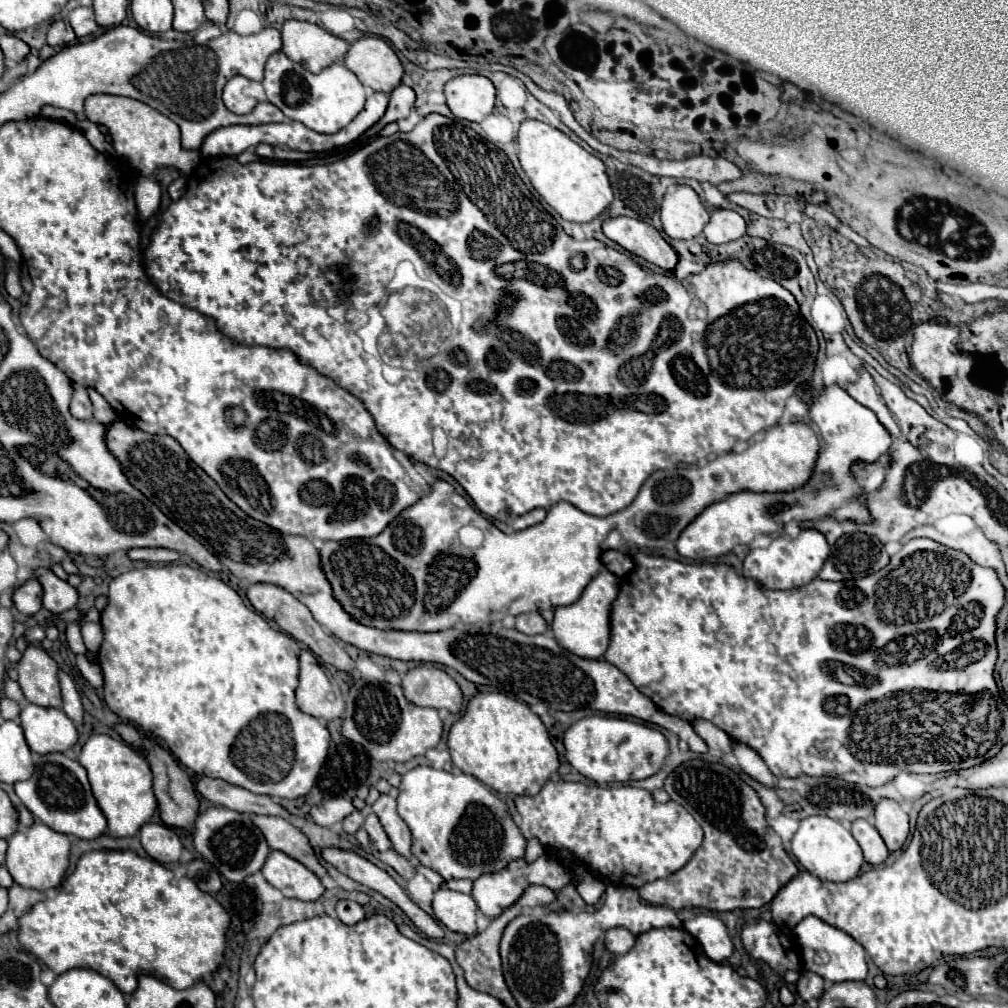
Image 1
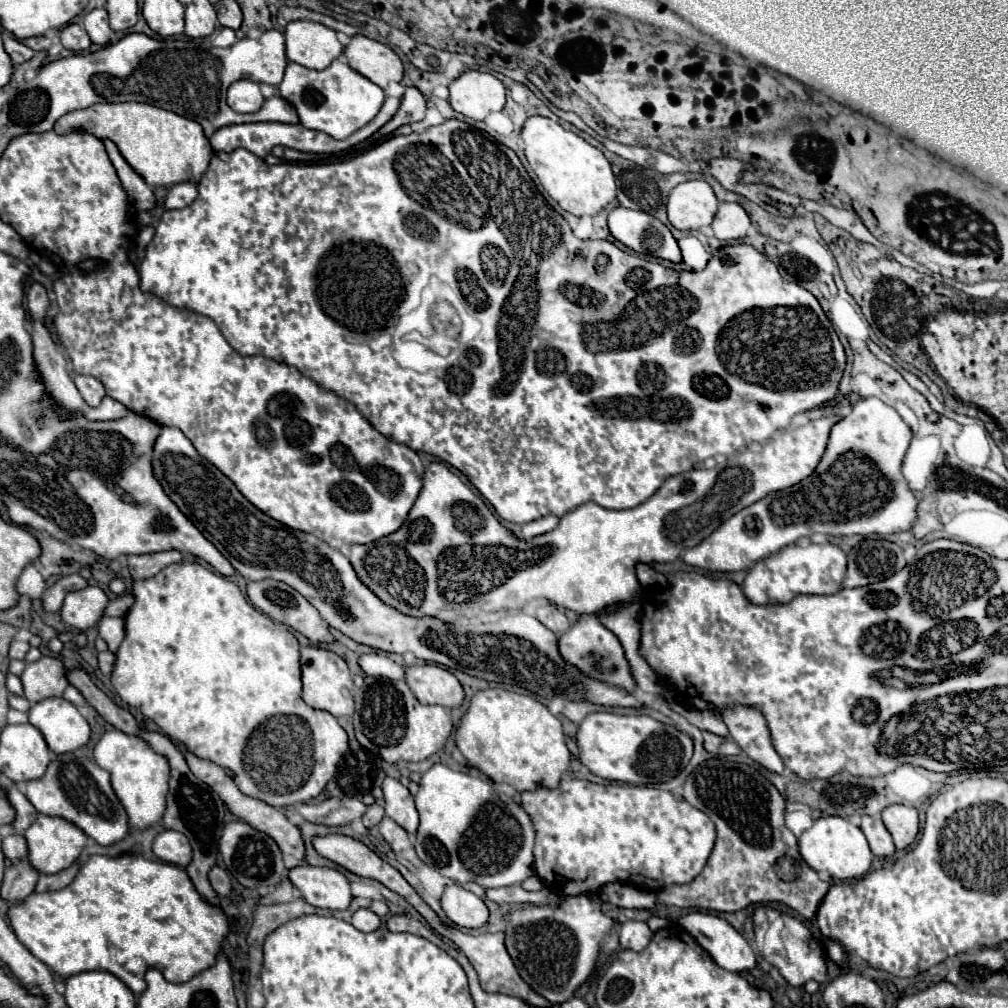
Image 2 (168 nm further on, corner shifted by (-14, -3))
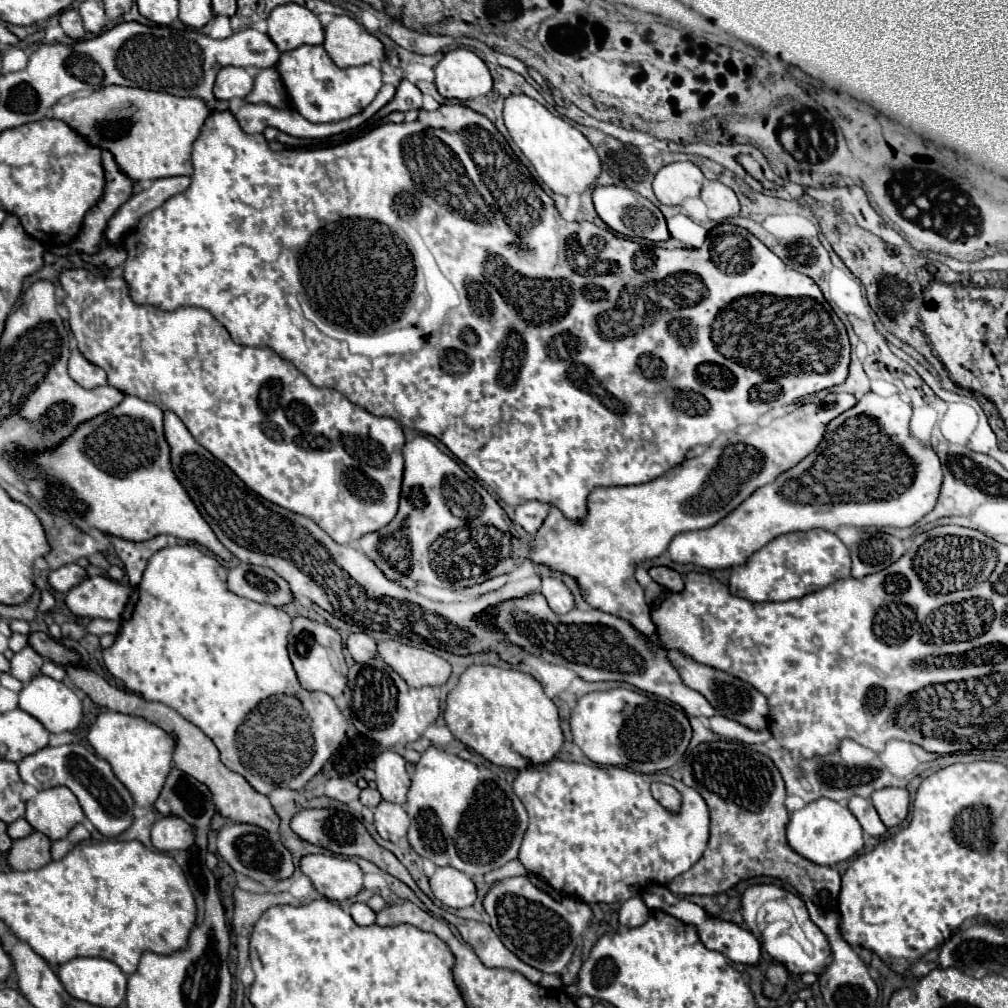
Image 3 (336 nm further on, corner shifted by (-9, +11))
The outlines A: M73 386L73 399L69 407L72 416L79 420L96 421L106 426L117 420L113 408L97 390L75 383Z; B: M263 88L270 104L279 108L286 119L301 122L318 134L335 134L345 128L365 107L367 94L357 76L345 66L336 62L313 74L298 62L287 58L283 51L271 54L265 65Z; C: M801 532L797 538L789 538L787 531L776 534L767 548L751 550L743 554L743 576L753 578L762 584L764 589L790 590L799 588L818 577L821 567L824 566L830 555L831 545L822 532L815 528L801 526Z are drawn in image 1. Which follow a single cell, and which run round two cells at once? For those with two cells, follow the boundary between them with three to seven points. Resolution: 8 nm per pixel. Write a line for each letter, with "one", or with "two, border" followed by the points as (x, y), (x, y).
A: two, border (87, 388), (92, 404), (94, 420)
B: one
C: one

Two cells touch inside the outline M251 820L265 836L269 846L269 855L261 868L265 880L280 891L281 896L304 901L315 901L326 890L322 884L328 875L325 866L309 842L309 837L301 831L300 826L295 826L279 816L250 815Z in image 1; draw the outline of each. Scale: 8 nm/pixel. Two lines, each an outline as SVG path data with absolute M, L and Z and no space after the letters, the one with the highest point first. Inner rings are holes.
M250 815L250 818L265 836L269 849L285 852L285 855L299 860L322 880L328 875L325 866L319 862L309 837L301 831L300 826L279 816Z
M270 849L261 872L283 897L315 901L326 890L322 879L285 852Z

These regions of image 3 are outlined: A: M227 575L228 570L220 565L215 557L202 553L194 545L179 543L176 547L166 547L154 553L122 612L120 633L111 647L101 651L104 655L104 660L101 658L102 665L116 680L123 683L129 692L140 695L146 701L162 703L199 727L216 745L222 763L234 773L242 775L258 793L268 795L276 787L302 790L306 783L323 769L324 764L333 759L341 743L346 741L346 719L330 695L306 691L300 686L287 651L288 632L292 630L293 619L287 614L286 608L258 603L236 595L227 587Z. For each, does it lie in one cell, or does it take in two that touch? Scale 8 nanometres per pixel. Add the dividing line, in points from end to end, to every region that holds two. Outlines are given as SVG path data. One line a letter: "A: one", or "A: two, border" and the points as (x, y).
A: one

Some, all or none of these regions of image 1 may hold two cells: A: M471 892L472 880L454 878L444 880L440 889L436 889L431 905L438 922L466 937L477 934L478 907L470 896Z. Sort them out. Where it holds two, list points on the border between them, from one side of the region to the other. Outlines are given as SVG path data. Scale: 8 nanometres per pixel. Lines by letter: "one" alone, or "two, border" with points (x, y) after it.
A: two, border (440, 889), (455, 889), (469, 895)

